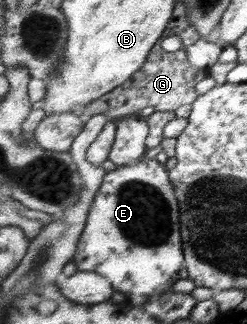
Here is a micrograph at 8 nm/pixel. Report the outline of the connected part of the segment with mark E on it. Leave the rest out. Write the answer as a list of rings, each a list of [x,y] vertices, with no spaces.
[[[144,154],[137,163],[117,166],[115,170],[104,175],[89,208],[86,224],[72,260],[79,271],[107,275],[115,291],[129,291],[133,295],[161,293],[179,279],[179,269],[183,265],[179,233],[179,206],[168,178],[168,169],[156,158],[147,158]]]

